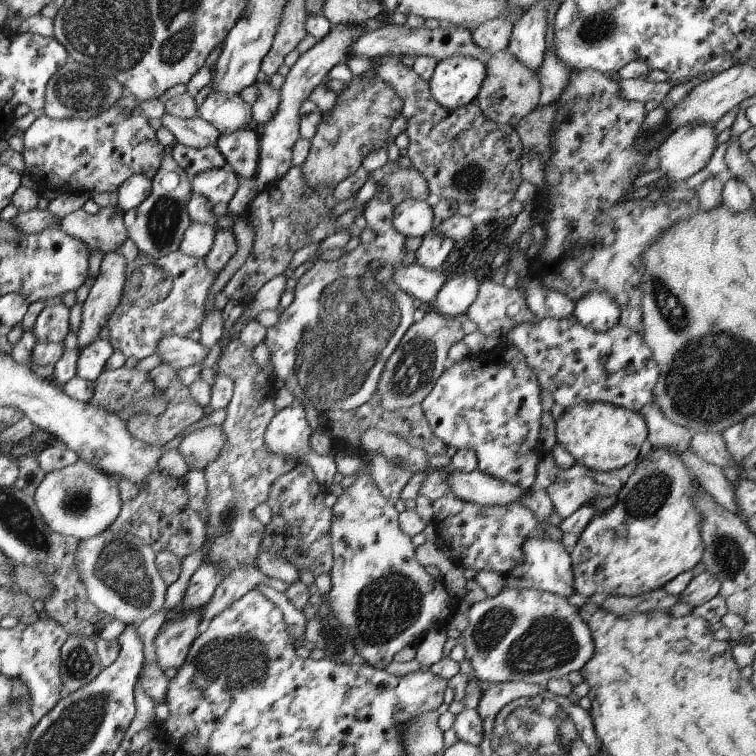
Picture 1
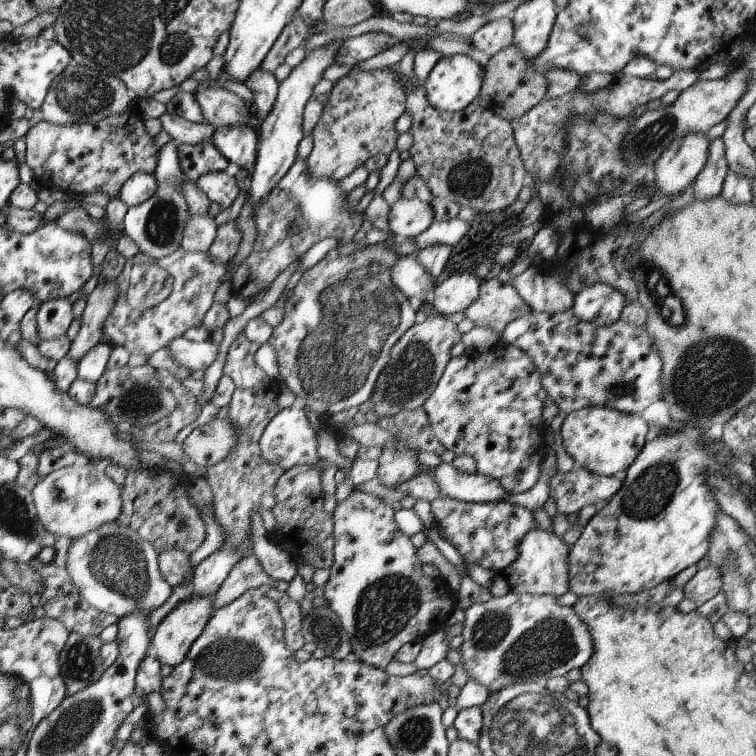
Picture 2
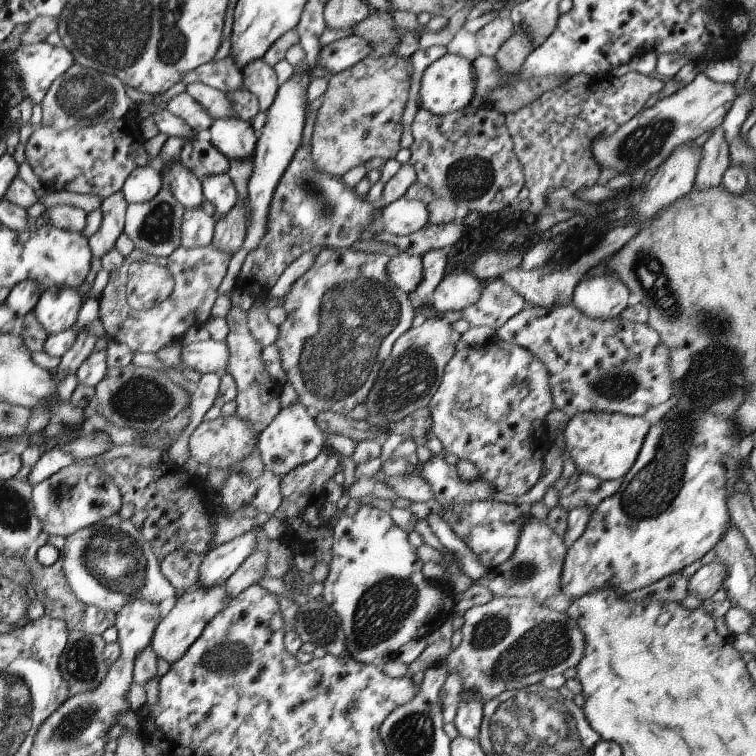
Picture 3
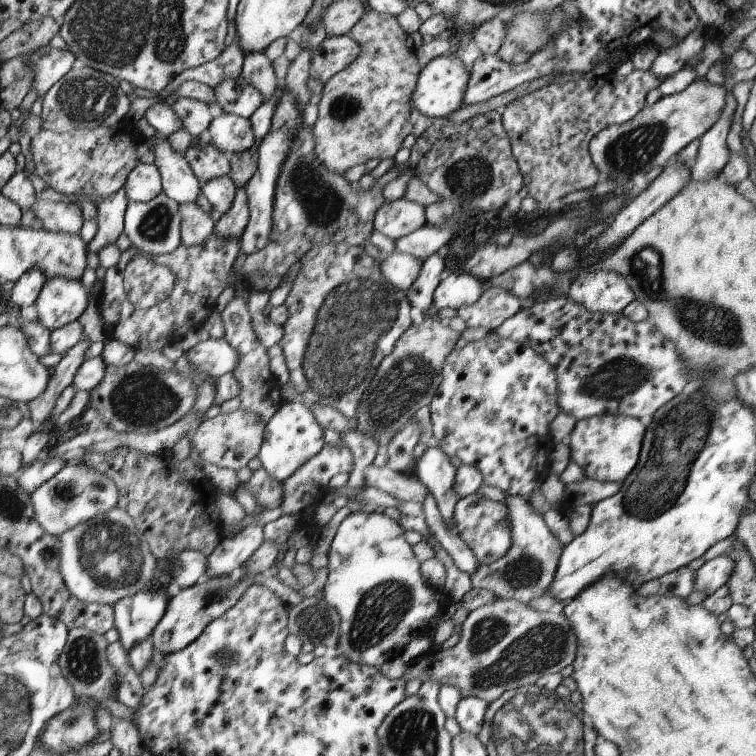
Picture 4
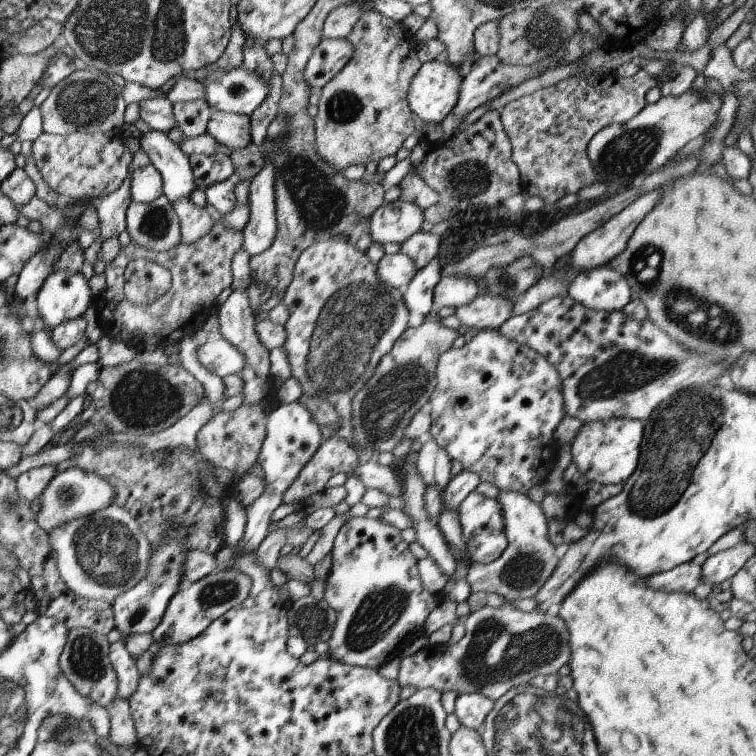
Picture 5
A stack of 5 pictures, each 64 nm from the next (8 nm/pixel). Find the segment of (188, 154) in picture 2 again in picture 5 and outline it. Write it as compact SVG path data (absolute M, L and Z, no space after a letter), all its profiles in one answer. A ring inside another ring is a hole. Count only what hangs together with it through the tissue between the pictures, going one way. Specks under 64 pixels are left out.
M218 145L213 154L189 154L188 164L192 170L195 187L204 190L211 184L227 180L233 172L233 163L224 146Z

